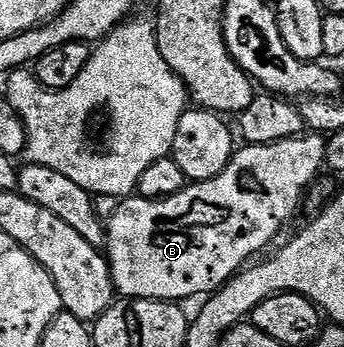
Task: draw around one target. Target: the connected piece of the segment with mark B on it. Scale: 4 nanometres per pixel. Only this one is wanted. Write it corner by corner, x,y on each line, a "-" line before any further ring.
314,132
298,138
277,140
267,146
244,145
231,155
231,163
208,182
192,182
181,192
161,200
128,196
119,203
117,212
106,219
105,257
111,267
111,279
120,299
148,298
158,302
178,303
179,298
194,294
210,296
234,278
279,233
303,202
303,193
315,182
325,166
327,138

